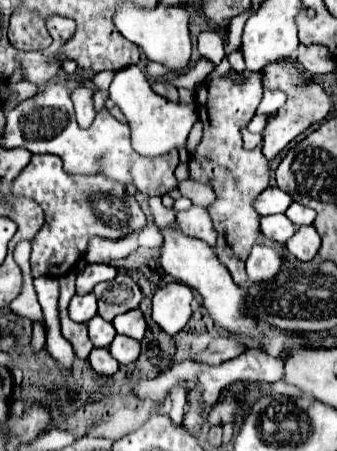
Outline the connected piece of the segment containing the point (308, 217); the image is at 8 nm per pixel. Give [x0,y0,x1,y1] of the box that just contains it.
[285,203,315,227]

